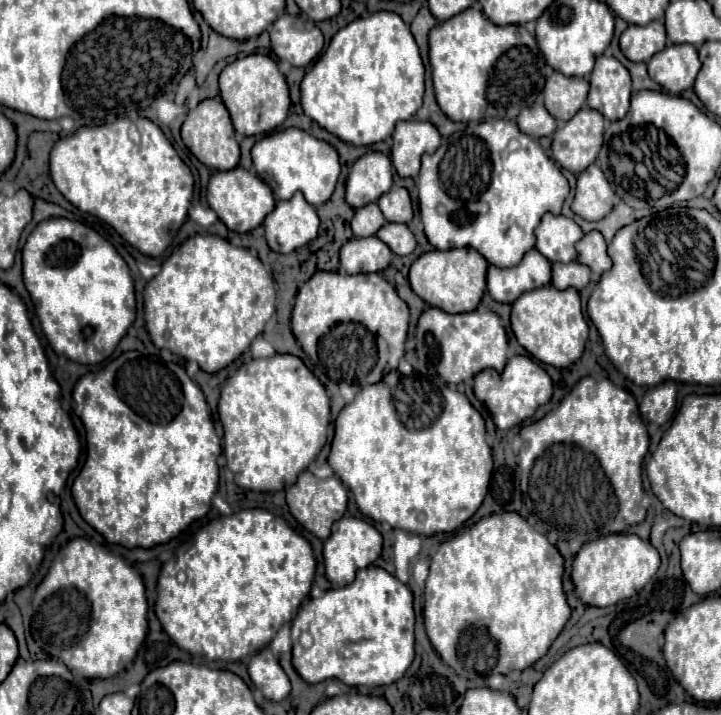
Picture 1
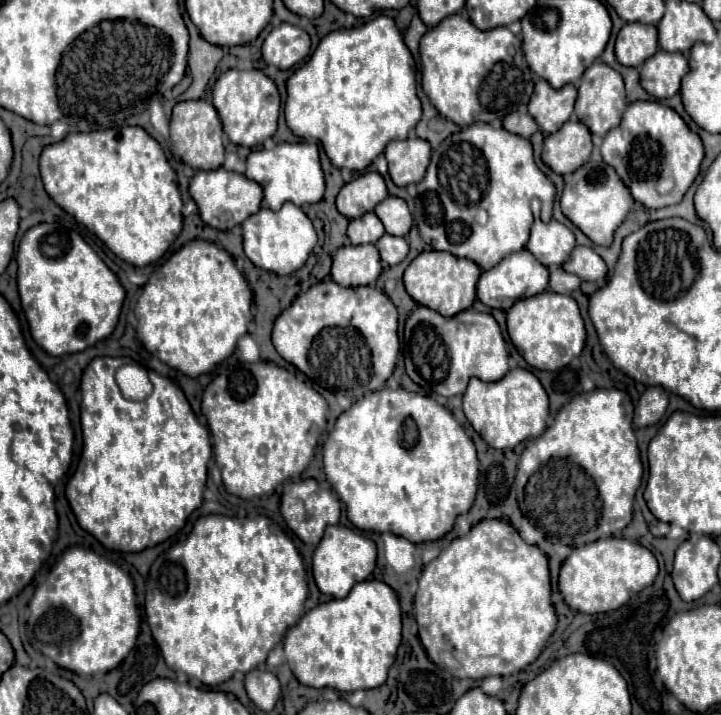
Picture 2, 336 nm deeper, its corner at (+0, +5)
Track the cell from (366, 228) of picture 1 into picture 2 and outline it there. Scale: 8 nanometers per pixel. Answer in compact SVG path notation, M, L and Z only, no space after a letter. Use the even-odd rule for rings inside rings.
M366 213L364 217L352 219L348 225L348 239L352 245L364 245L364 243L376 243L384 235L384 225L374 213Z

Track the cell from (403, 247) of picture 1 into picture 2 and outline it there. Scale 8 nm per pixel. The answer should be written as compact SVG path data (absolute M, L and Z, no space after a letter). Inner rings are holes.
M384 235L378 243L376 243L382 263L384 267L392 267L398 265L400 261L404 261L404 257L408 255L408 243L404 237L392 237L392 235Z

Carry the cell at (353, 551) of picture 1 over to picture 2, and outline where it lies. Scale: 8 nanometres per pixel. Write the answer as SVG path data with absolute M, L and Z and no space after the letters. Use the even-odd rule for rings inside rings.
M332 525L326 529L326 535L322 537L320 545L314 551L312 575L314 575L318 589L324 595L330 595L334 599L344 599L356 583L370 577L370 573L374 571L374 565L376 565L376 545L372 539L348 527Z

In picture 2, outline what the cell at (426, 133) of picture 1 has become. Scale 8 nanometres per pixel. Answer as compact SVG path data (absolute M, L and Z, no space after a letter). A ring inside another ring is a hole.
M408 137L404 141L390 141L386 151L388 173L398 187L406 187L410 183L420 183L426 167L430 163L430 145L418 137Z

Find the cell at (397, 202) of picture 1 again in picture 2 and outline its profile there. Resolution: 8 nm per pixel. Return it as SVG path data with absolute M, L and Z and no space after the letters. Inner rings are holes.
M388 197L380 205L376 205L374 213L384 223L384 229L388 235L406 237L412 227L412 215L404 199L400 197Z

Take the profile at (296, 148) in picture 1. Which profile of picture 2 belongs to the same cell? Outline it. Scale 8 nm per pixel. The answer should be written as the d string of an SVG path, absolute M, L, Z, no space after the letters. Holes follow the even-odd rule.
M280 143L270 151L254 151L246 159L244 175L262 187L264 201L270 209L280 209L284 201L292 201L294 205L318 203L324 195L324 173L320 169L320 153L314 143Z

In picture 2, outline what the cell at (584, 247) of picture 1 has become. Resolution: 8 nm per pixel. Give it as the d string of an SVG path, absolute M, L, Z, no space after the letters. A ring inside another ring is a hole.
M578 245L570 253L570 257L562 265L562 269L568 271L568 273L578 275L582 281L598 281L598 279L604 279L606 277L606 271L608 271L604 259L598 253L594 253L594 249L582 247L582 245Z

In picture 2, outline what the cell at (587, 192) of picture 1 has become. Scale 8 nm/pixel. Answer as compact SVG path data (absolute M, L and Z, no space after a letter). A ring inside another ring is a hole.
M588 161L580 169L576 169L572 175L566 177L566 187L560 197L562 213L596 245L608 247L612 245L614 231L622 225L626 219L634 199L628 193L628 187L616 177L616 171L610 165L604 165L604 161Z

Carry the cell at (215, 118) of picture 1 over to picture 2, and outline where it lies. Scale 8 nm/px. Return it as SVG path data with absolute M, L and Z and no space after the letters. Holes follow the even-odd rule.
M198 99L198 101L184 101L172 109L170 117L170 149L172 155L182 159L192 169L218 169L224 161L224 131L218 119L218 113L212 103Z

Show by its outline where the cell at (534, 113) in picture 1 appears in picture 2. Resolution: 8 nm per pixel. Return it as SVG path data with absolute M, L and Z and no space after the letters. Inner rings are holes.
M518 111L516 113L510 113L508 117L504 117L502 125L510 133L516 133L516 135L520 135L524 139L530 139L538 131L536 121L528 113L518 113Z

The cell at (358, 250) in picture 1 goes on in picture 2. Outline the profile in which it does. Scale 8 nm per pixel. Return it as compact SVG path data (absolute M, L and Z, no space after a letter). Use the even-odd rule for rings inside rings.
M374 245L340 247L332 259L332 281L342 287L374 285L382 273L380 253Z

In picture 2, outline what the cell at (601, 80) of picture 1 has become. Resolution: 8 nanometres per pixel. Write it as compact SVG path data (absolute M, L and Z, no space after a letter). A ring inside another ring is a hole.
M602 61L592 63L584 71L582 83L578 87L578 99L576 99L576 107L574 107L574 113L576 113L578 121L588 127L588 119L590 119L590 127L588 127L590 133L604 137L604 133L608 133L610 129L620 125L624 109L626 109L626 95L624 95L622 75Z

